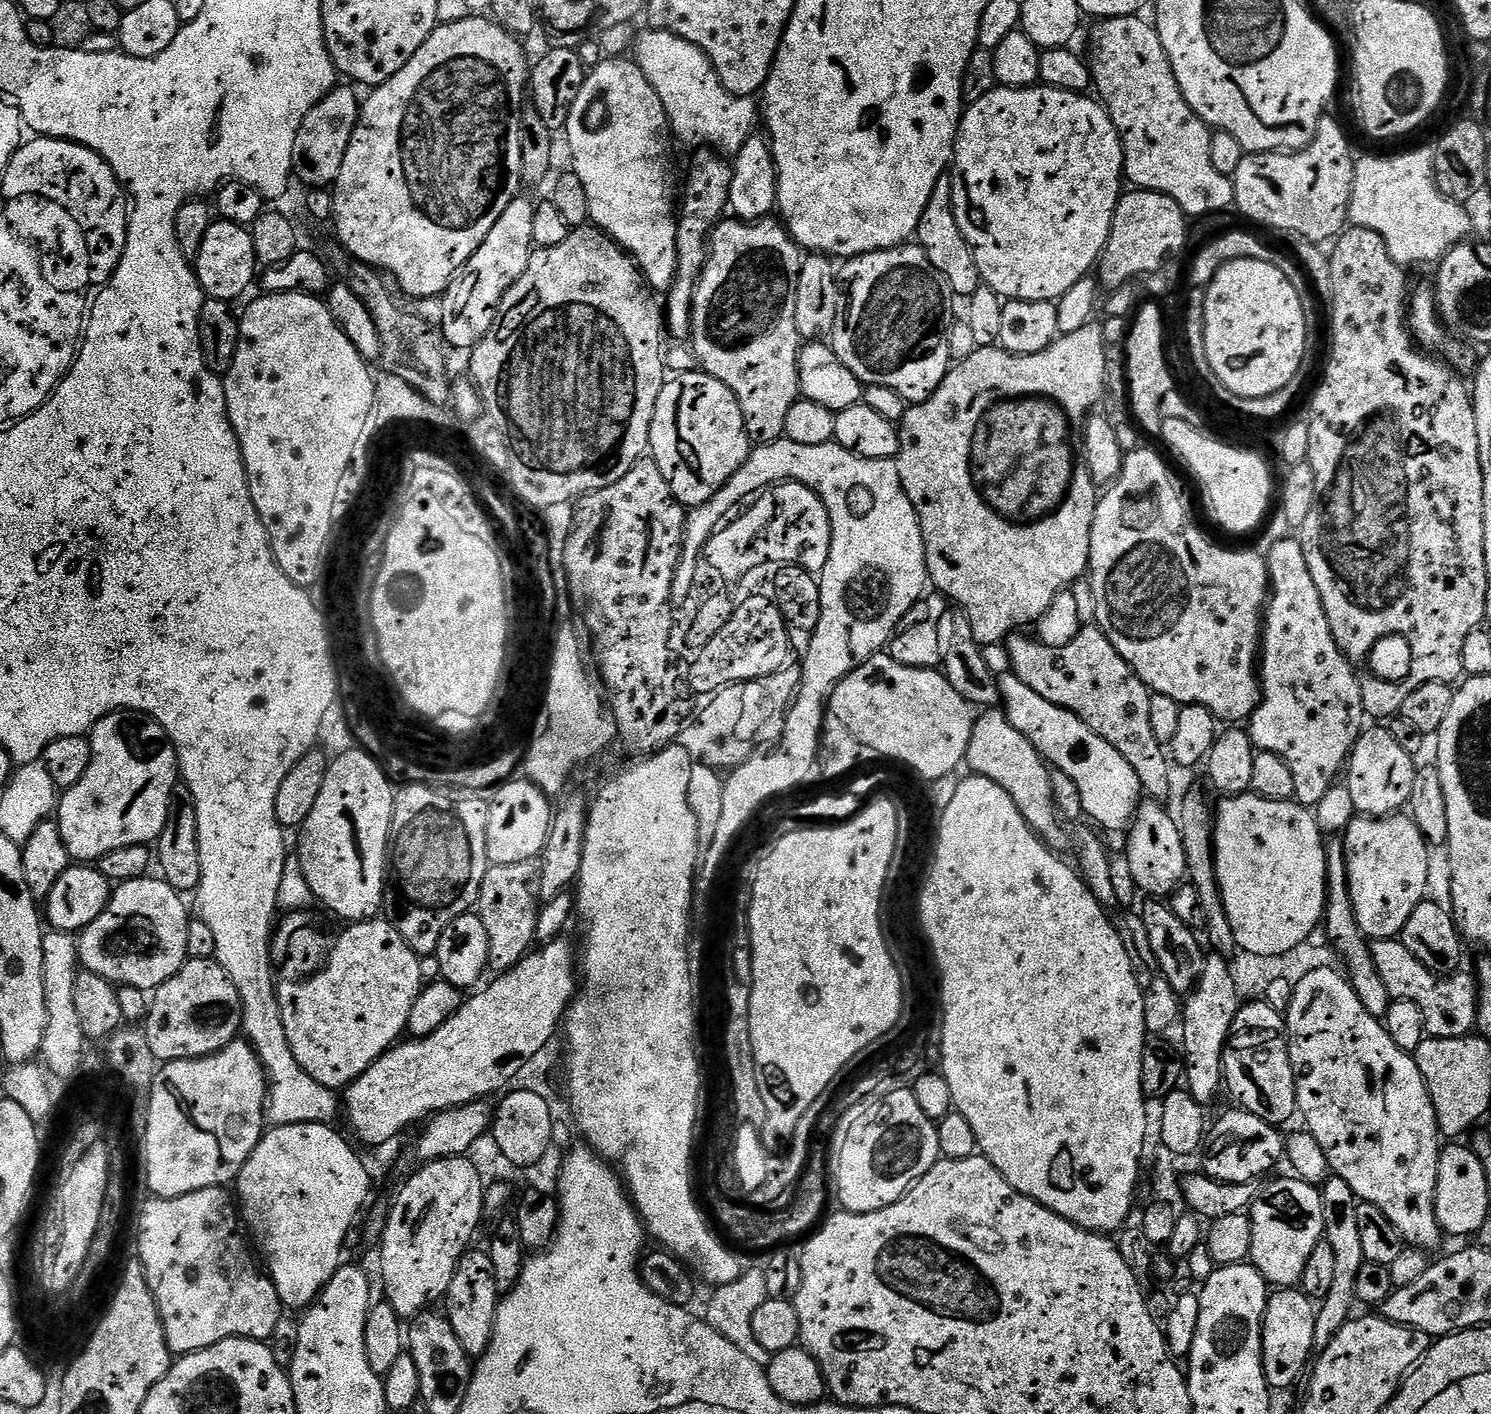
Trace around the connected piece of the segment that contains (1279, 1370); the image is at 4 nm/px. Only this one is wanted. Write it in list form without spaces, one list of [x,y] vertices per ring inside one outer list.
[[[1296,1286],[1276,1290],[1269,1295],[1268,1305],[1264,1311],[1264,1322],[1260,1326],[1262,1366],[1269,1389],[1291,1389],[1295,1385],[1295,1380],[1303,1374],[1304,1367],[1306,1372],[1314,1356],[1317,1311],[1314,1301]]]

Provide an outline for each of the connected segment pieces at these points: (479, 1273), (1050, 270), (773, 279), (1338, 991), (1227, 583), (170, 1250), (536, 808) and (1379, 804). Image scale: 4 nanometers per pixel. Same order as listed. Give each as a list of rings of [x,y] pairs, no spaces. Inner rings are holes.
[[[471,1249],[465,1252],[459,1260],[454,1278],[448,1287],[448,1294],[444,1299],[445,1313],[448,1321],[462,1343],[470,1358],[484,1356],[492,1341],[493,1326],[496,1321],[497,1306],[500,1301],[500,1291],[497,1288],[492,1262],[487,1251]]]
[[[1033,86],[1030,88],[997,88],[986,98],[978,98],[978,102],[967,105],[960,117],[960,129],[956,132],[956,150],[950,165],[952,178],[952,201],[954,214],[958,218],[958,230],[966,238],[972,248],[974,262],[980,271],[980,279],[985,285],[1009,300],[1051,300],[1059,301],[1061,296],[1074,286],[1074,282],[1085,279],[1088,272],[1097,267],[1100,256],[1104,252],[1106,242],[1110,238],[1110,230],[1114,222],[1114,210],[1122,195],[1124,175],[1124,147],[1120,141],[1114,122],[1108,117],[1108,109],[1099,99],[1079,92],[1067,92],[1057,88]]]
[[[724,218],[712,230],[708,242],[708,261],[704,263],[704,273],[696,281],[696,298],[692,310],[690,347],[693,354],[696,355],[697,365],[707,372],[708,375],[714,377],[715,380],[726,385],[736,395],[736,400],[740,403],[740,408],[744,412],[744,425],[748,431],[748,439],[756,446],[772,444],[783,437],[784,427],[786,426],[786,413],[790,410],[790,406],[794,406],[796,400],[801,399],[800,375],[796,369],[796,363],[800,357],[802,341],[794,326],[794,302],[798,298],[798,278],[800,277],[801,263],[802,249],[793,240],[792,235],[788,233],[788,229],[784,227],[783,223],[777,222],[772,218],[765,218],[755,222]]]
[[[1335,967],[1330,969],[1315,970],[1308,974],[1306,978],[1298,981],[1292,989],[1292,1001],[1286,1013],[1286,1035],[1288,1037],[1288,1050],[1290,1062],[1293,1066],[1293,1073],[1296,1076],[1296,1106],[1299,1115],[1304,1115],[1306,1131],[1314,1138],[1318,1138],[1318,1146],[1322,1146],[1322,1154],[1326,1154],[1326,1162],[1329,1169],[1354,1190],[1357,1201],[1374,1206],[1390,1218],[1394,1230],[1404,1237],[1405,1245],[1414,1248],[1433,1250],[1440,1244],[1442,1233],[1440,1223],[1434,1210],[1434,1198],[1436,1197],[1436,1183],[1438,1182],[1438,1162],[1440,1161],[1440,1149],[1442,1147],[1442,1137],[1440,1127],[1436,1121],[1436,1111],[1432,1105],[1432,1099],[1428,1093],[1428,1088],[1424,1084],[1422,1074],[1416,1065],[1415,1055],[1403,1052],[1398,1046],[1394,1046],[1394,1038],[1384,1029],[1383,1023],[1368,1013],[1366,1006],[1358,1002],[1358,994],[1354,994],[1352,983],[1347,975],[1337,973]]]
[[[1140,446],[1135,452],[1127,453],[1120,477],[1097,499],[1094,522],[1090,530],[1088,572],[1096,603],[1095,627],[1101,628],[1106,638],[1110,638],[1114,650],[1118,650],[1118,654],[1126,658],[1132,671],[1138,674],[1138,678],[1142,678],[1149,692],[1174,698],[1174,702],[1178,702],[1181,706],[1193,704],[1205,707],[1220,722],[1223,720],[1228,720],[1224,722],[1244,722],[1251,717],[1252,711],[1259,706],[1262,699],[1258,657],[1262,652],[1264,609],[1270,595],[1268,561],[1261,553],[1259,556],[1256,552],[1231,552],[1228,548],[1219,548],[1218,545],[1211,544],[1200,533],[1199,526],[1192,521],[1192,516],[1188,513],[1188,504],[1180,497],[1180,488],[1176,485],[1175,474],[1168,469],[1167,462],[1154,449]]]
[[[221,1186],[169,1200],[152,1198],[149,1201],[140,1216],[138,1259],[160,1311],[169,1350],[174,1354],[206,1350],[232,1336],[241,1336],[244,1340],[271,1341],[271,1336],[280,1324],[280,1295],[271,1276],[258,1263],[250,1244],[248,1249],[247,1242],[240,1237],[242,1224],[238,1219],[233,1193]]]
[[[527,778],[509,779],[491,793],[486,826],[486,850],[492,864],[535,861],[543,853],[552,829],[553,801]]]
[[[1372,726],[1361,732],[1346,765],[1346,785],[1357,813],[1374,817],[1399,813],[1414,790],[1417,767],[1417,761],[1394,742],[1387,727]]]

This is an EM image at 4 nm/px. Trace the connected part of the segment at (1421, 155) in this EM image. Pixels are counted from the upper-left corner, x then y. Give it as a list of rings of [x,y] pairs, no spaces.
[[[1416,148],[1401,156],[1364,156],[1356,160],[1348,219],[1355,227],[1382,234],[1382,242],[1386,242],[1386,250],[1390,250],[1394,262],[1405,266],[1435,265],[1454,245],[1463,244],[1471,237],[1468,235],[1472,232],[1472,216],[1467,210],[1465,205],[1443,196],[1436,184],[1433,153],[1429,149]]]

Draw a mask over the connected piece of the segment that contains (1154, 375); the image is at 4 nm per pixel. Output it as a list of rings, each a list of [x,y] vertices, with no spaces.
[[[1148,304],[1135,313],[1132,333],[1128,336],[1128,388],[1132,391],[1132,412],[1135,423],[1145,432],[1159,433],[1162,419],[1160,407],[1166,394],[1174,388],[1172,372],[1164,357],[1164,320],[1154,305]]]

